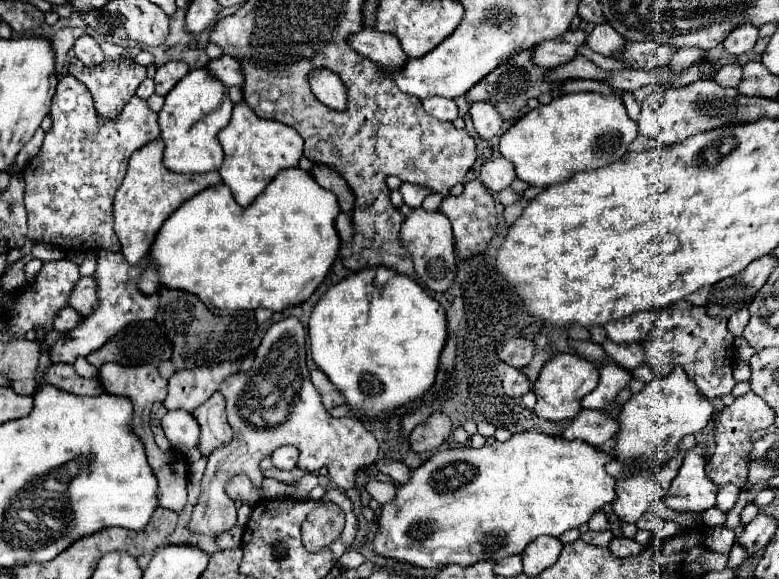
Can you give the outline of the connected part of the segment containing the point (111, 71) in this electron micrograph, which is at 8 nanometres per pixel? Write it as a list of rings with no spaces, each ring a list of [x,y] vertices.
[[[73,58],[73,76],[91,90],[97,112],[105,118],[115,118],[121,112],[121,108],[127,104],[127,100],[135,94],[137,86],[147,78],[147,70],[145,70],[145,66],[133,64],[131,58],[105,60],[103,64],[93,66],[93,68],[87,68],[77,58]]]

